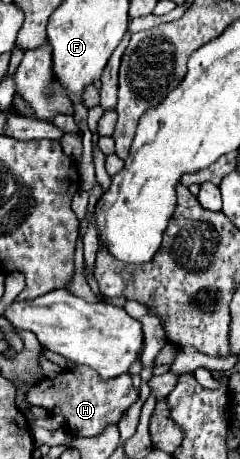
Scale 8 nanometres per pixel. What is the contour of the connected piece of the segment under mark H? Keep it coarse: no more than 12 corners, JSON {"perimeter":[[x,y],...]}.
{"perimeter":[[91,367],[41,379],[31,405],[95,437],[139,399],[131,375],[103,381]]}

